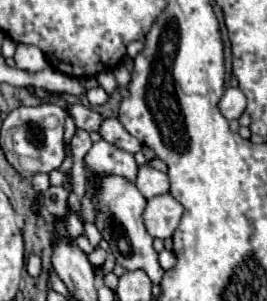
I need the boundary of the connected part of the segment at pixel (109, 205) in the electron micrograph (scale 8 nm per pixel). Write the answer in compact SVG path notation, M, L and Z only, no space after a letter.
M102 175L102 177L88 177L88 181L96 183L96 189L90 193L94 211L96 211L94 225L98 227L102 239L108 241L116 261L124 269L144 269L146 275L152 279L152 283L160 283L164 269L158 265L158 253L152 247L152 237L146 233L142 223L142 211L146 205L144 195L136 189L132 181L124 177Z

